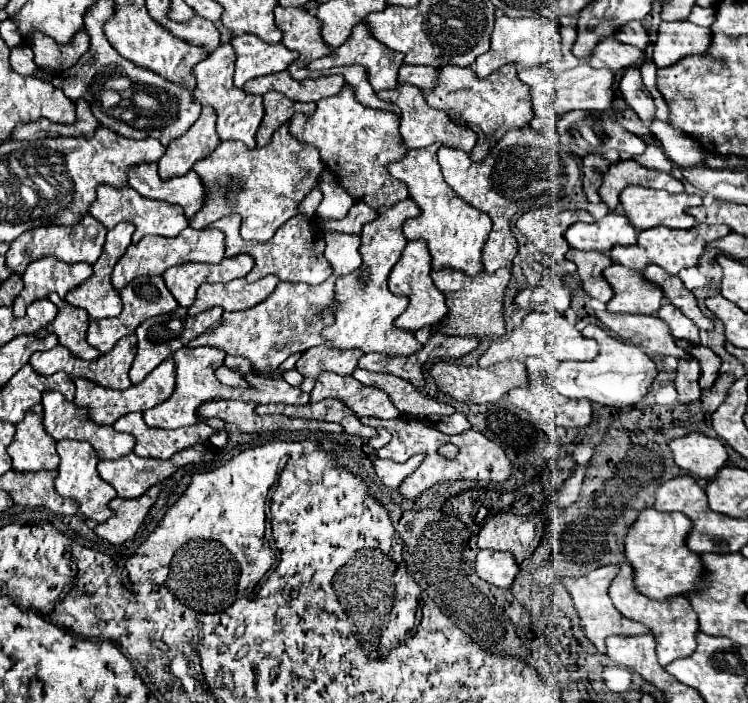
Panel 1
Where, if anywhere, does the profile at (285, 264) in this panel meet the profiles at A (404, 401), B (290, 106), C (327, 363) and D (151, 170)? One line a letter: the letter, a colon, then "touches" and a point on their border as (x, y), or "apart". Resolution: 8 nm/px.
A: apart
B: apart
C: apart
D: apart

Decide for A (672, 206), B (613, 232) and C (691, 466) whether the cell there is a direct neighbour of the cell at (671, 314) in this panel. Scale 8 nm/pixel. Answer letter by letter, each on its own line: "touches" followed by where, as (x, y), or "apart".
A: apart
B: apart
C: apart

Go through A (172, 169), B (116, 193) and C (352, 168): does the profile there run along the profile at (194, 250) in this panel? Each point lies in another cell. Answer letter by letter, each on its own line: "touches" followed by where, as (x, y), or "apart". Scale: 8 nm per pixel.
A: apart
B: touches (160, 236)
C: apart

